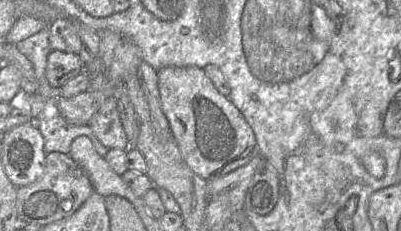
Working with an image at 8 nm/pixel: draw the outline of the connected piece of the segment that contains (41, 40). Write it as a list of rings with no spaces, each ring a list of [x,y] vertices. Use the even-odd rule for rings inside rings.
[[[48,27],[18,42],[16,48],[33,65],[36,78],[39,82],[39,90],[36,94],[40,94],[47,99],[55,99],[58,97],[58,89],[50,87],[45,77],[47,57],[51,51]]]

